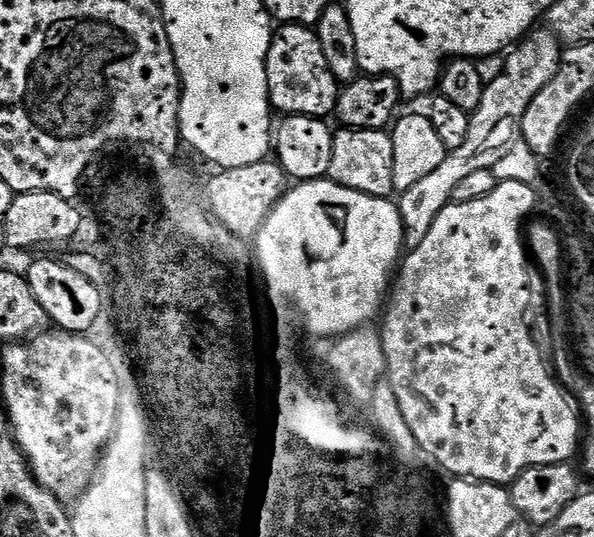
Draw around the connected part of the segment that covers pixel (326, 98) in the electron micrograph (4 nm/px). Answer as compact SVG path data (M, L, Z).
M285 24L275 29L266 62L268 98L277 113L284 116L319 116L328 118L336 111L341 85L326 66L322 42L315 31L302 24Z

